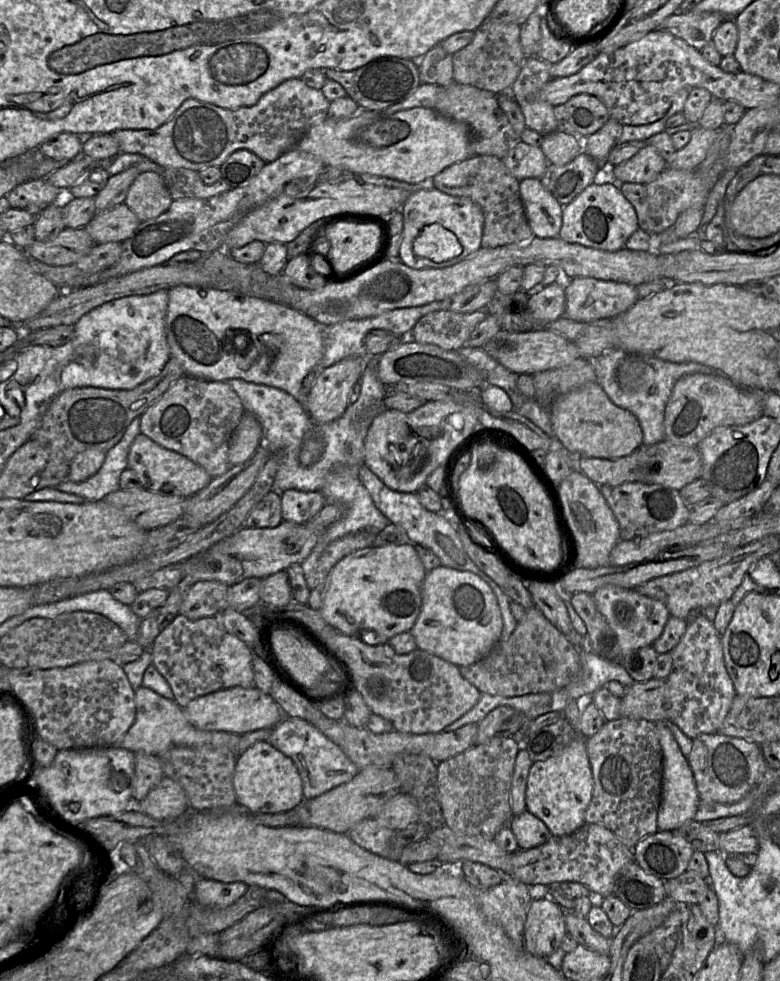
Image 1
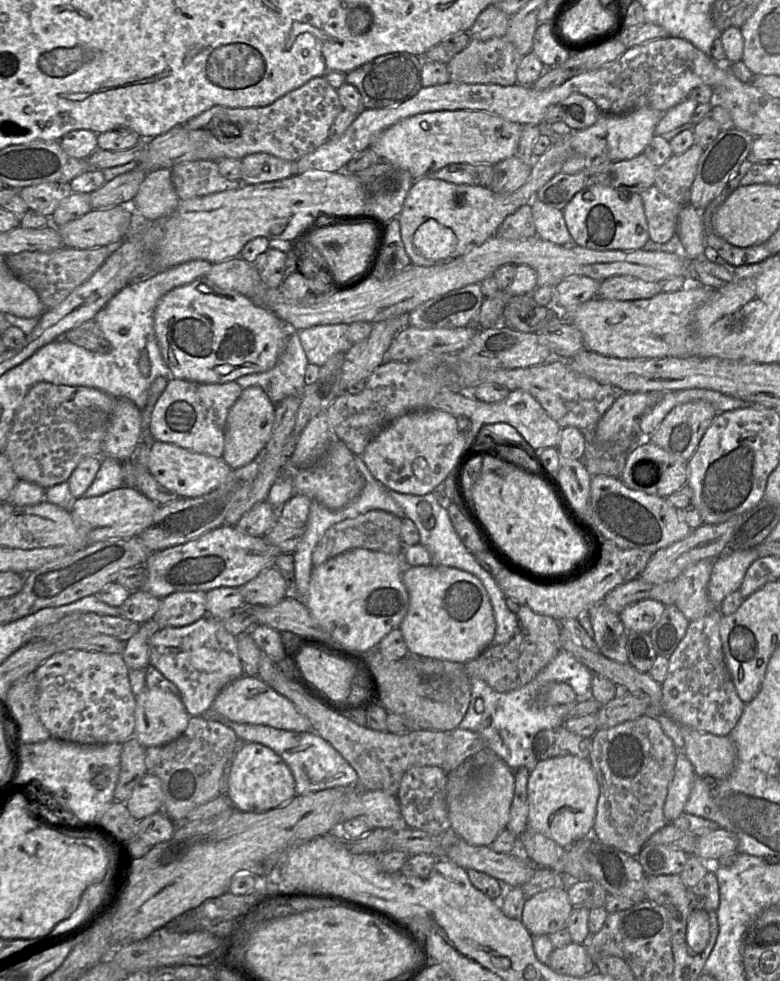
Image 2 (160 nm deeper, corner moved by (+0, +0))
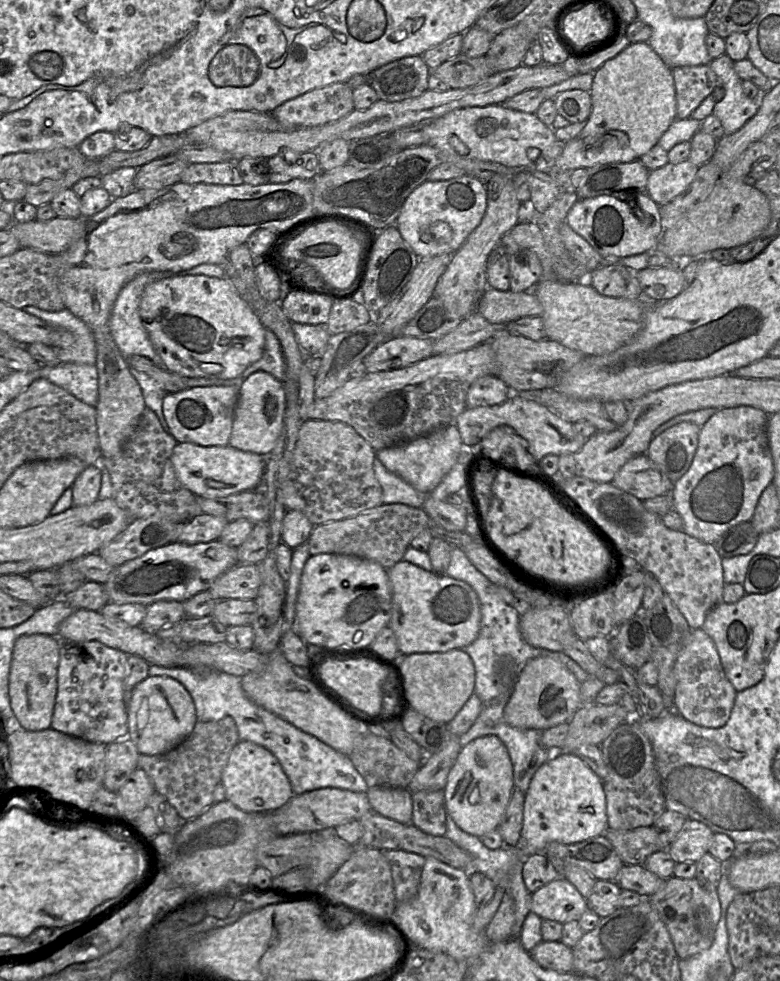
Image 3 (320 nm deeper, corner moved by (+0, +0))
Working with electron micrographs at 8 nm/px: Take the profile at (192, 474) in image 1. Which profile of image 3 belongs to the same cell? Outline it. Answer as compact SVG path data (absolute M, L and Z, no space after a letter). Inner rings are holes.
M191 442L178 443L173 449L171 461L179 482L196 496L209 499L254 490L262 482L266 466L263 455L230 445L202 446Z

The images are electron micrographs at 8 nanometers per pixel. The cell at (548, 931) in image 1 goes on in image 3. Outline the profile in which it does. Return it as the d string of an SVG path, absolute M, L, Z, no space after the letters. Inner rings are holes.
M563 877L554 879L531 896L530 912L537 914L542 920L564 924L579 920L587 911L586 898Z

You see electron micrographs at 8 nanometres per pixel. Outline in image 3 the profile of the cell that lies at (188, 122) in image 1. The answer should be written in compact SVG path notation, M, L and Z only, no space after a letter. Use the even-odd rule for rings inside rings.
M340 82L316 88L284 102L271 115L284 129L325 125L354 110L352 91Z

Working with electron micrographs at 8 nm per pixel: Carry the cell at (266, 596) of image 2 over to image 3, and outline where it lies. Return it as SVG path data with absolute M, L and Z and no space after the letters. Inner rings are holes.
M239 563L220 575L208 591L216 600L255 599L260 583L258 564Z

